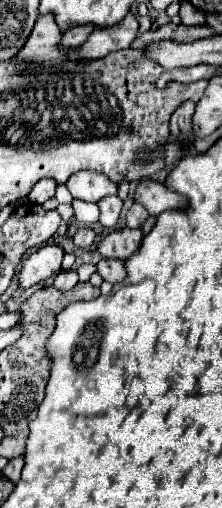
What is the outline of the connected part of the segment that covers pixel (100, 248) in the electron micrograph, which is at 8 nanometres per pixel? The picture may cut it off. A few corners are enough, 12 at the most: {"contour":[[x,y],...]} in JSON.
{"contour":[[121,228],[107,234],[97,252],[127,260],[141,244],[143,232]]}

